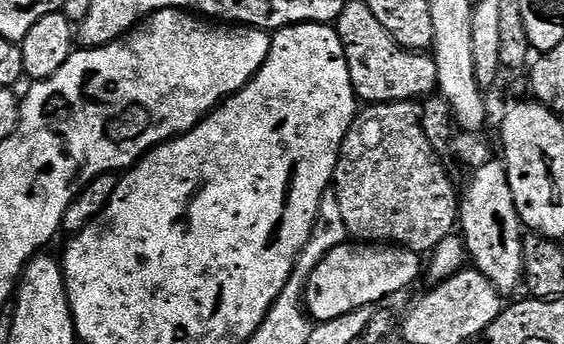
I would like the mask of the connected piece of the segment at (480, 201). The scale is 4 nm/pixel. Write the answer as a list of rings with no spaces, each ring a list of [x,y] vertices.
[[[491,161],[477,168],[466,187],[466,195],[460,199],[460,238],[466,245],[469,262],[503,296],[510,297],[514,290],[524,283],[525,261],[522,256],[524,228],[512,201],[512,189],[508,185],[506,168],[501,162]]]

